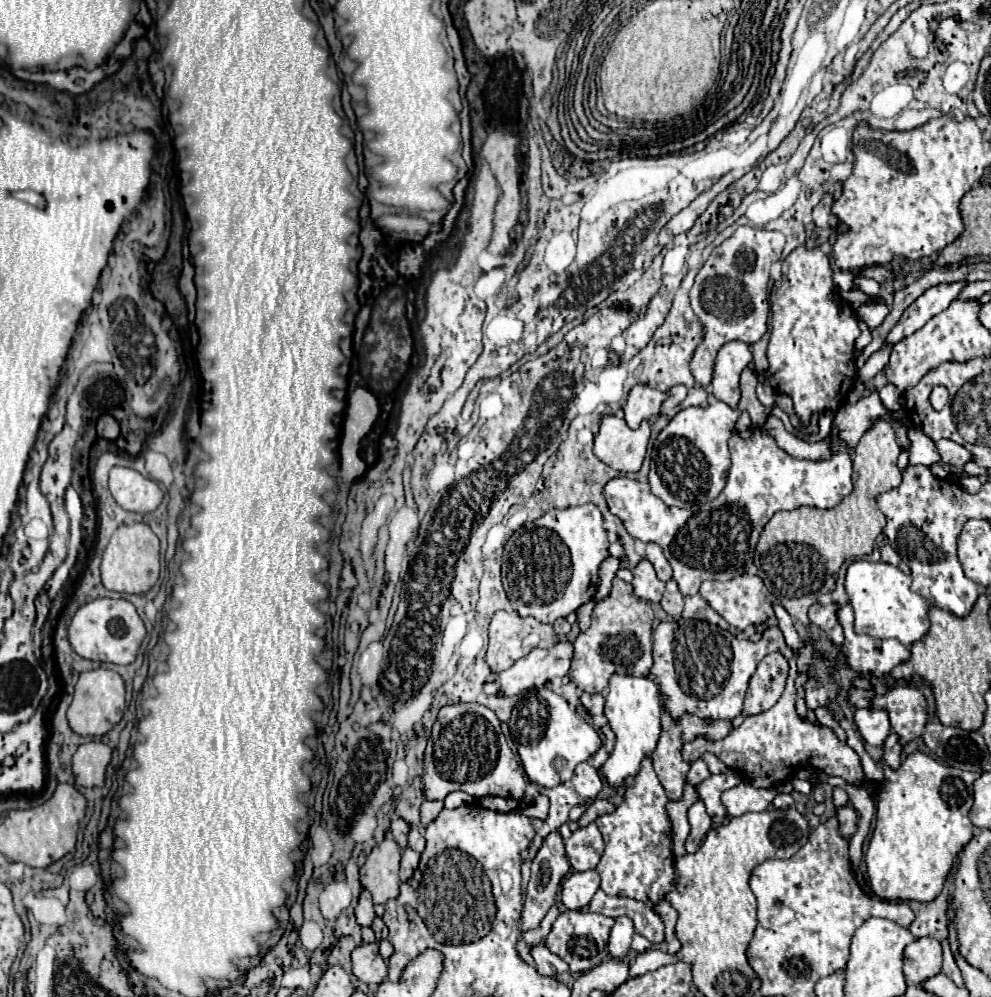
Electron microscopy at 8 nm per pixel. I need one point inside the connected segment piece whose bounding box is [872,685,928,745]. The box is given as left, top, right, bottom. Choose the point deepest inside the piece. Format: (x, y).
(906, 706)

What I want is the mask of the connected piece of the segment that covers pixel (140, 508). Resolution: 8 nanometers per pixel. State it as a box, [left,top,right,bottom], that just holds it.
[110,465,164,513]

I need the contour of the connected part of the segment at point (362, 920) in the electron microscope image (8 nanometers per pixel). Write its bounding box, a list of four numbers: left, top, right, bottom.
[356,889,376,925]

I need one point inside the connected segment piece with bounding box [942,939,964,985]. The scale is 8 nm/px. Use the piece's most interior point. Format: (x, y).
(950, 968)

